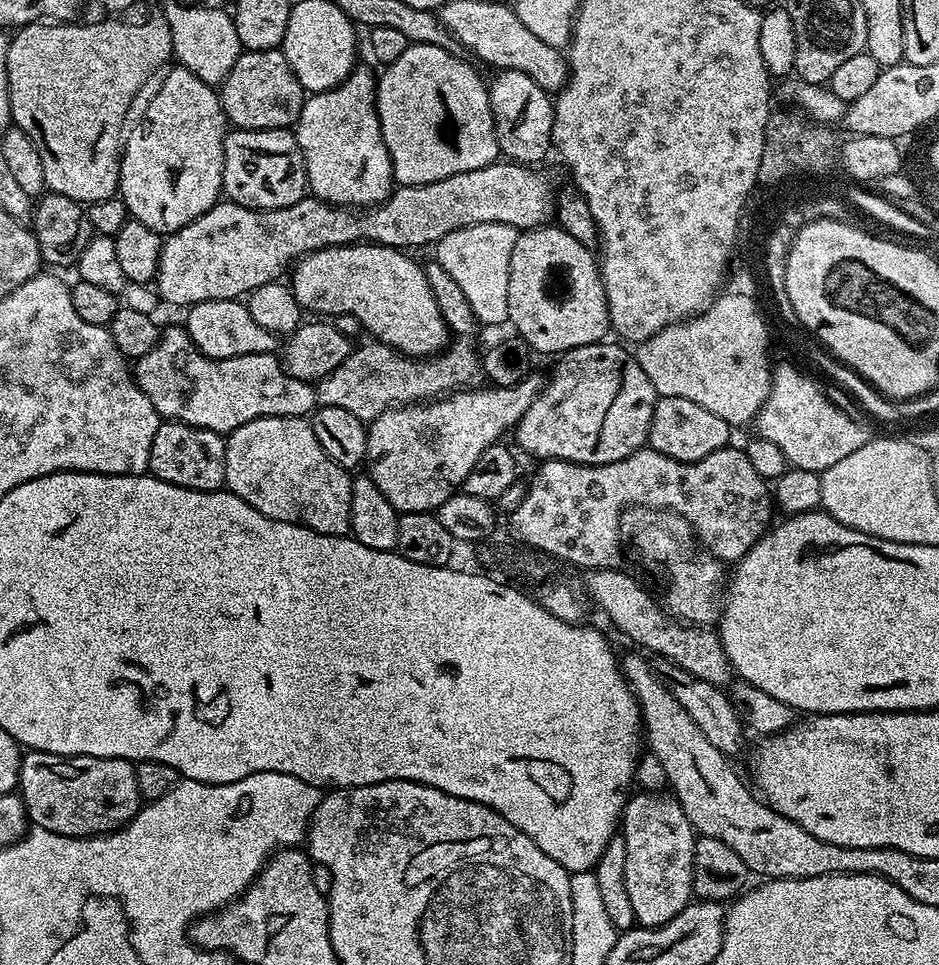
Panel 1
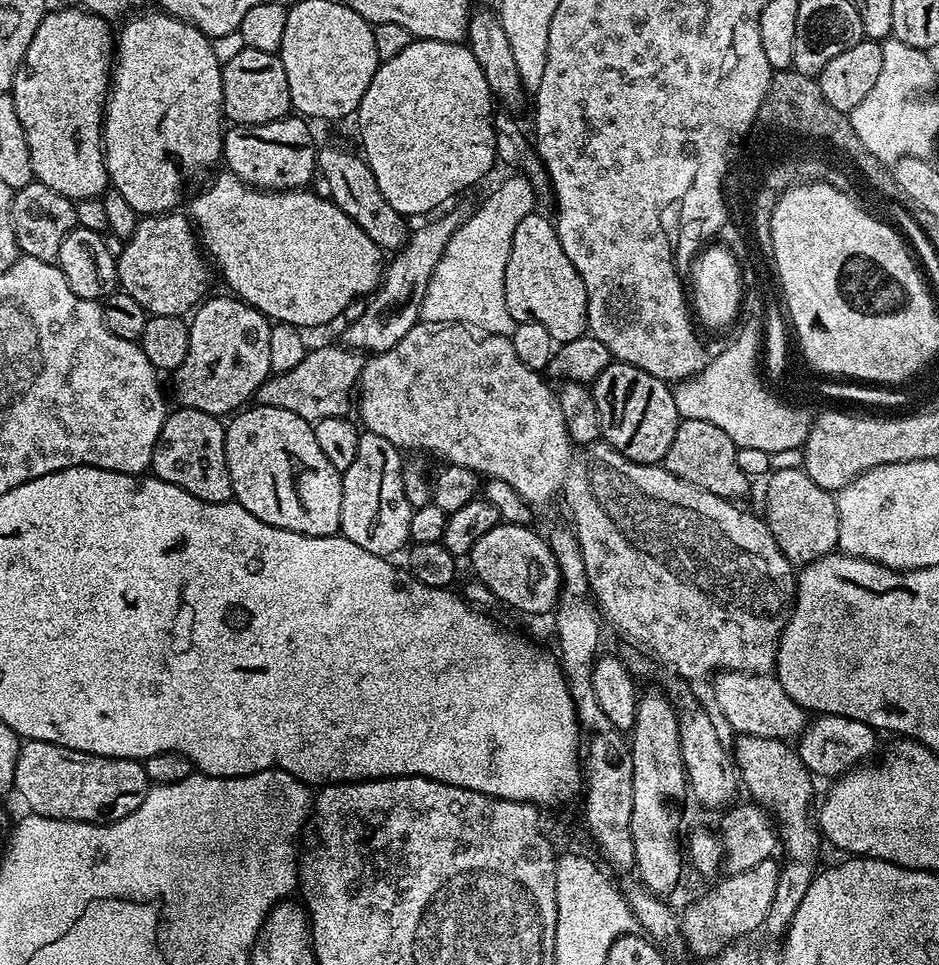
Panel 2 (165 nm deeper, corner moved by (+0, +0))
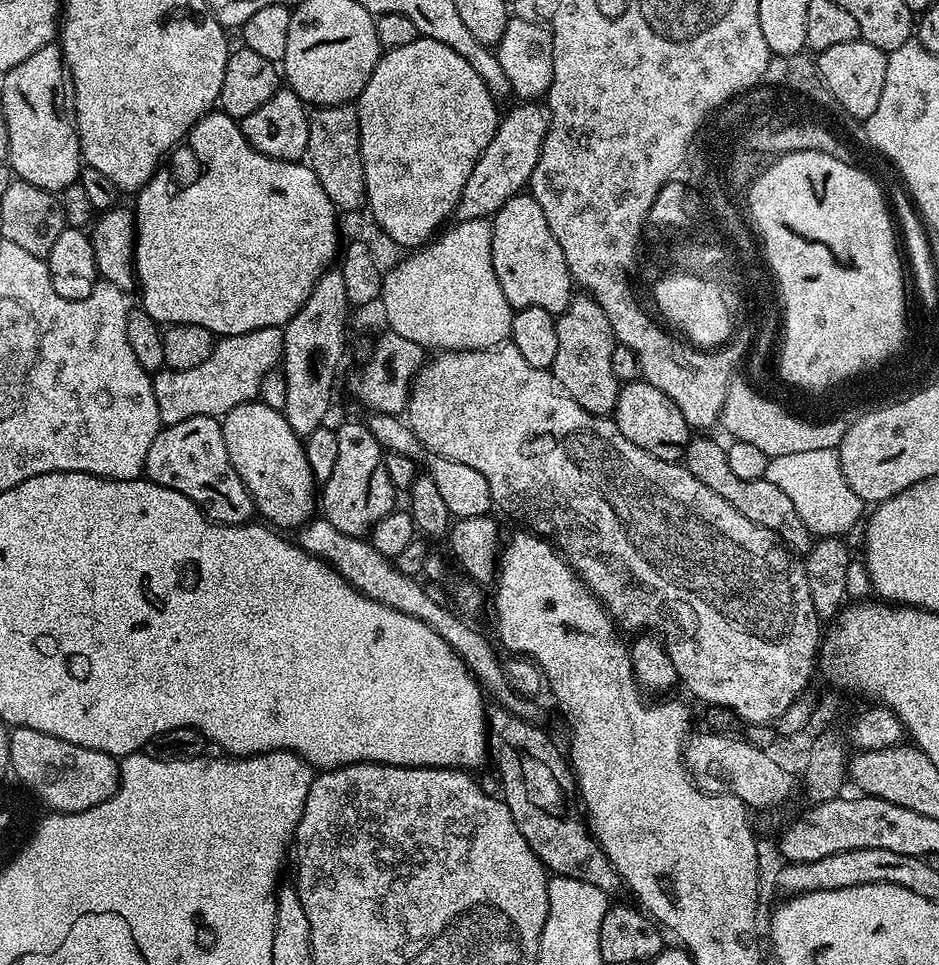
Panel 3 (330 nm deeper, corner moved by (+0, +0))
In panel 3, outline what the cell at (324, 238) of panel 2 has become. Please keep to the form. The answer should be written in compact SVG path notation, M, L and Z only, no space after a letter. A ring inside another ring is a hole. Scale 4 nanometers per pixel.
M213 110L205 114L192 127L192 131L188 133L186 144L192 147L197 162L204 167L204 173L193 184L188 184L185 188L179 188L172 181L170 173L164 172L165 170L157 170L134 196L134 200L136 200L136 204L134 203L136 218L134 267L138 293L140 292L141 301L139 300L139 303L142 305L144 312L150 314L150 318L154 318L156 323L161 326L174 324L202 326L206 330L210 330L213 337L216 338L246 334L250 330L280 328L287 324L290 318L294 318L294 314L298 314L298 310L302 310L302 306L306 302L306 298L310 298L310 290L314 290L318 278L323 272L328 271L330 265L335 261L332 260L335 256L337 259L336 216L338 216L338 209L327 197L319 178L307 163L270 158L266 154L254 151L250 146L250 142L246 142L239 123L232 116L227 116L225 112Z

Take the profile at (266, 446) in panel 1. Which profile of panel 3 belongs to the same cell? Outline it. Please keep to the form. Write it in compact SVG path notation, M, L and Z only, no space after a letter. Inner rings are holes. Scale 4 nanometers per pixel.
M259 402L234 406L222 417L220 426L224 441L226 442L226 454L230 454L230 462L234 470L238 470L238 478L246 486L246 490L252 496L252 503L255 511L260 512L269 525L280 530L293 528L299 530L313 519L318 512L318 482L310 468L310 462L306 460L304 440L286 422L283 411L279 408L271 408Z

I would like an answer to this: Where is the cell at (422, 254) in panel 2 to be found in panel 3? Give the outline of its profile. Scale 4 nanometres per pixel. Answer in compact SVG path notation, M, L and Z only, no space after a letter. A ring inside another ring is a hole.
M520 102L517 108L499 117L494 138L482 150L474 170L456 203L454 213L457 221L483 220L496 215L496 211L512 196L521 195L528 188L528 179L538 166L538 154L542 154L542 142L548 129L548 109L540 102Z

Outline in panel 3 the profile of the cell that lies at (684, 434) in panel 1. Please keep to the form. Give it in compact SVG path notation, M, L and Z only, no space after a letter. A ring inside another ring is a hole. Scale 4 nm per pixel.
M704 434L697 436L700 436L697 440L696 437L689 439L688 449L684 451L682 457L682 463L690 470L690 474L694 474L694 478L698 478L702 486L710 486L710 490L714 490L718 498L726 498L726 502L730 502L730 506L734 506L738 514L746 514L750 522L780 537L793 553L807 553L814 544L814 536L809 532L806 522L802 522L798 510L794 510L794 502L790 502L786 490L778 490L778 486L774 486L774 482L769 480L743 480L736 477L730 471L730 462L726 462L725 445L723 443L720 445L716 440L707 440L704 437L707 435Z

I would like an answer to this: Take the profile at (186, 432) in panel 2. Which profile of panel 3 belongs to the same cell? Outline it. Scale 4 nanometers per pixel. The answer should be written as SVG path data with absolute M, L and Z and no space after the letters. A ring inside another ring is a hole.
M195 416L177 424L161 427L150 442L150 454L146 454L144 470L147 479L178 490L190 502L203 510L204 515L217 524L247 524L253 519L252 496L246 490L238 470L226 454L226 442L220 429L221 421L214 416Z

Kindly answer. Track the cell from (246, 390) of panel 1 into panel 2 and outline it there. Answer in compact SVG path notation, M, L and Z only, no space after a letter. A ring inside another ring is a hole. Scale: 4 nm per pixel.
M328 344L325 348L309 351L289 372L269 375L254 397L256 404L278 406L278 410L290 410L310 422L322 418L348 416L354 408L354 393L360 383L365 357L357 349Z

